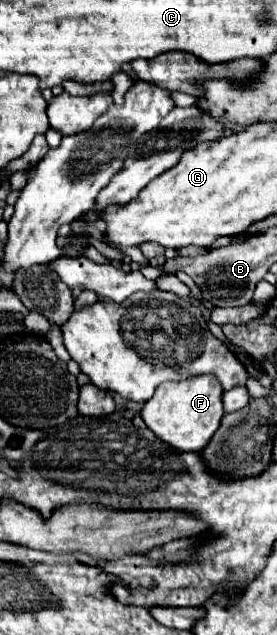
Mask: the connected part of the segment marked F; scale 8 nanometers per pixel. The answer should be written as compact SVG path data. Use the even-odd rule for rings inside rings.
M210 374L188 378L184 382L164 382L144 404L140 416L162 442L182 452L200 452L220 428L220 418L224 416L222 386Z

